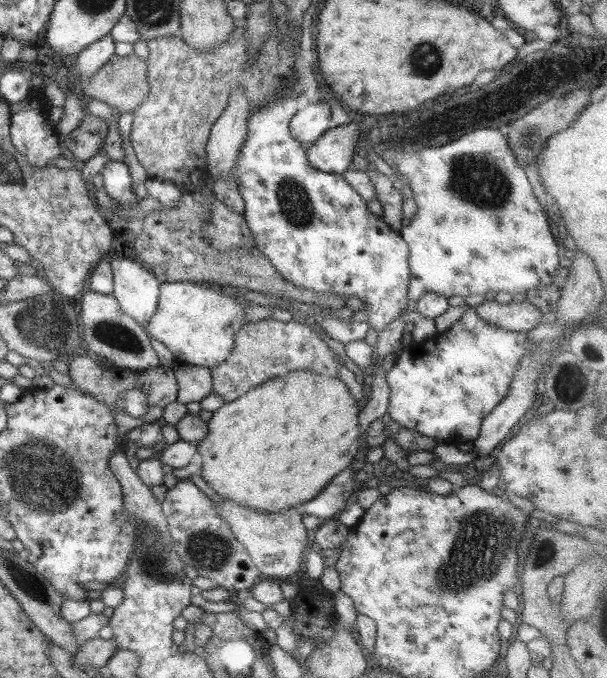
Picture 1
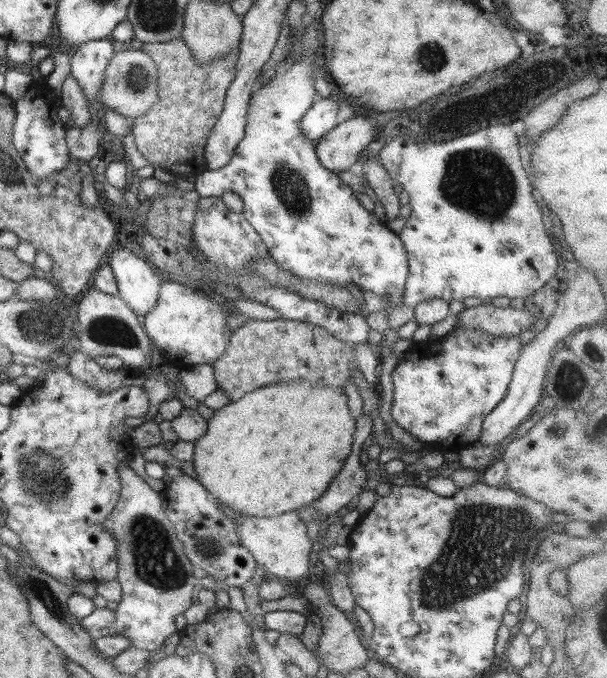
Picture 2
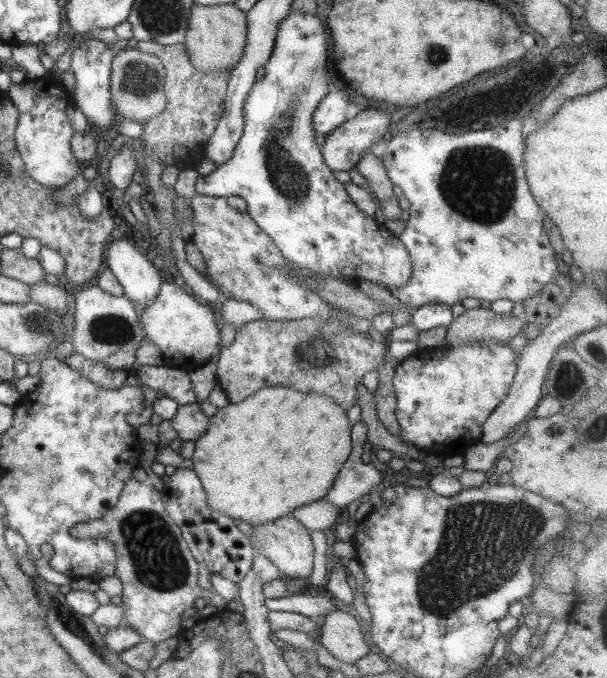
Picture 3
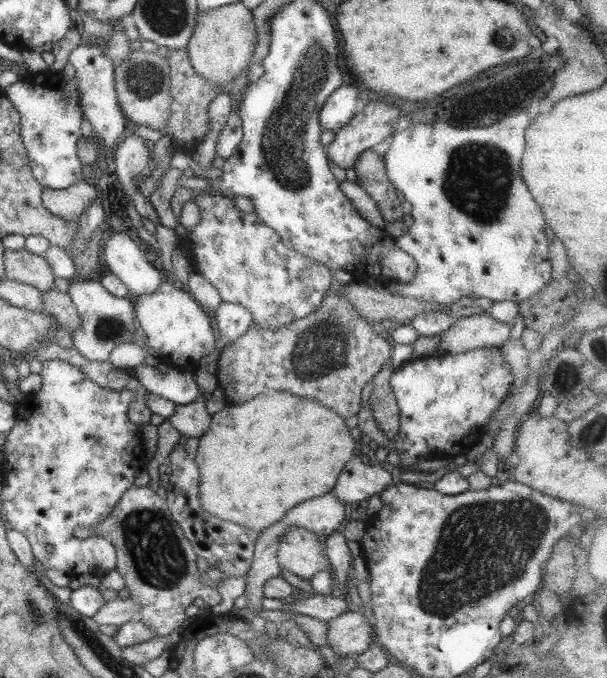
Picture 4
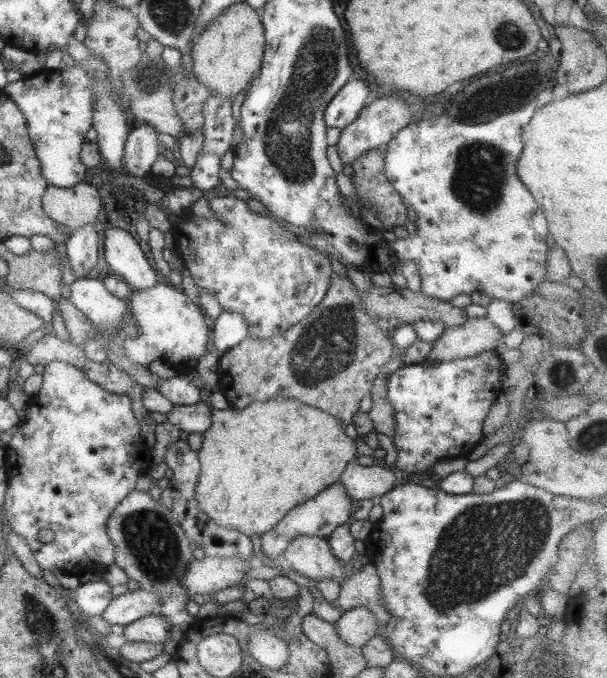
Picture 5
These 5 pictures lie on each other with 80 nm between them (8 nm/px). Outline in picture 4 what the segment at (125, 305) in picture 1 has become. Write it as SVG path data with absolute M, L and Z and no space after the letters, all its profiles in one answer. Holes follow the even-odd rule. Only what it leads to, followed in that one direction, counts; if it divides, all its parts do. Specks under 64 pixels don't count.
M110 233L110 237L103 244L103 265L107 272L114 274L126 287L129 298L151 294L162 282L160 278L161 270L158 264L147 262L144 252L141 251L135 242L125 233Z

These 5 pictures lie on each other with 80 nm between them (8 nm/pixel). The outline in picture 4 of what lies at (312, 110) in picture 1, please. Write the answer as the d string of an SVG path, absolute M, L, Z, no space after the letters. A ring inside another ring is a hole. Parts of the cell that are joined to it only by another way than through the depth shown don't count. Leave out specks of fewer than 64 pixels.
M338 86L328 97L319 111L319 128L339 131L355 115L359 90L355 86Z

